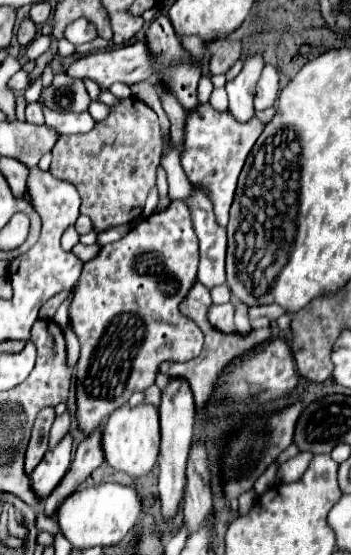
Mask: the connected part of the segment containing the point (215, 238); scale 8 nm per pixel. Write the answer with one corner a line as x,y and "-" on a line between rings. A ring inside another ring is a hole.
194,187
190,197
184,199
190,207
194,231
200,243
200,265
198,265
198,281
208,289
226,283
226,229
218,225
214,219
214,209
210,197

